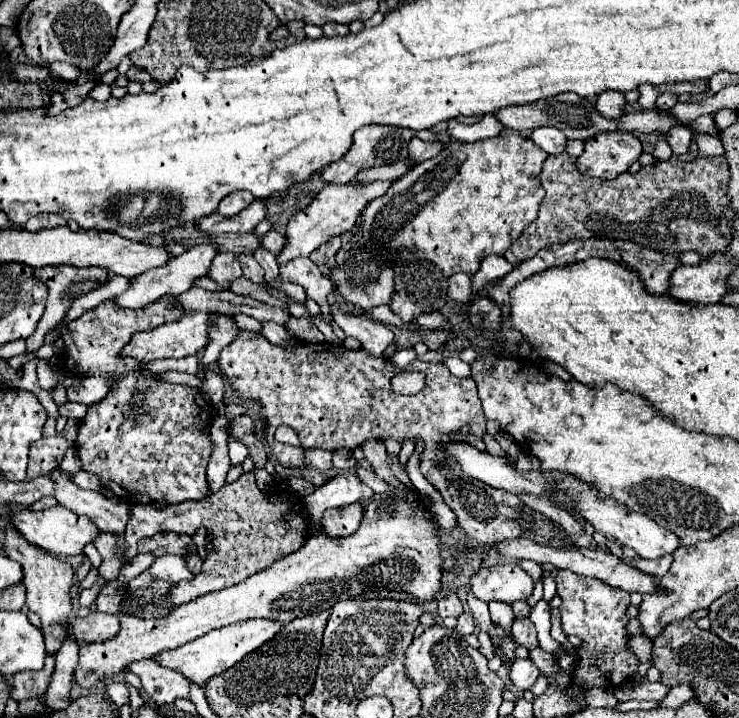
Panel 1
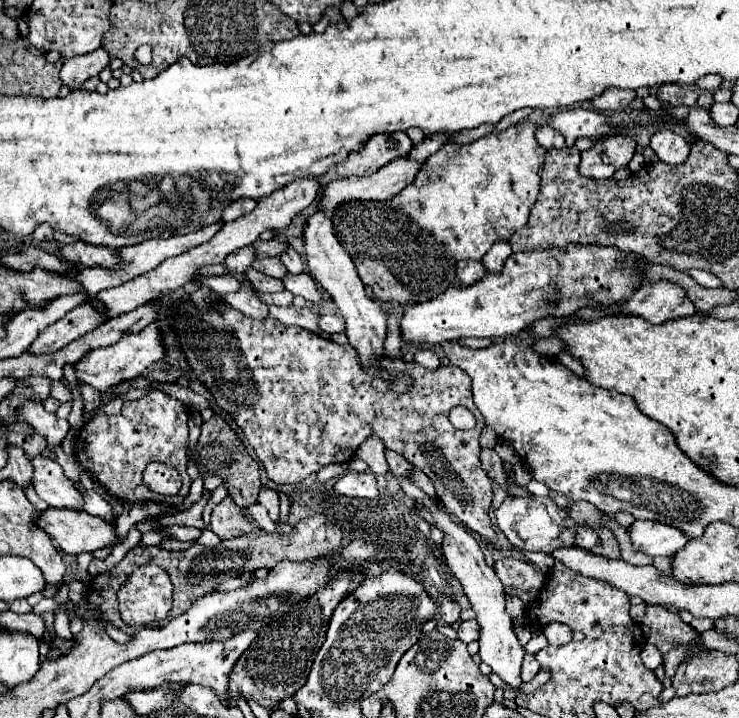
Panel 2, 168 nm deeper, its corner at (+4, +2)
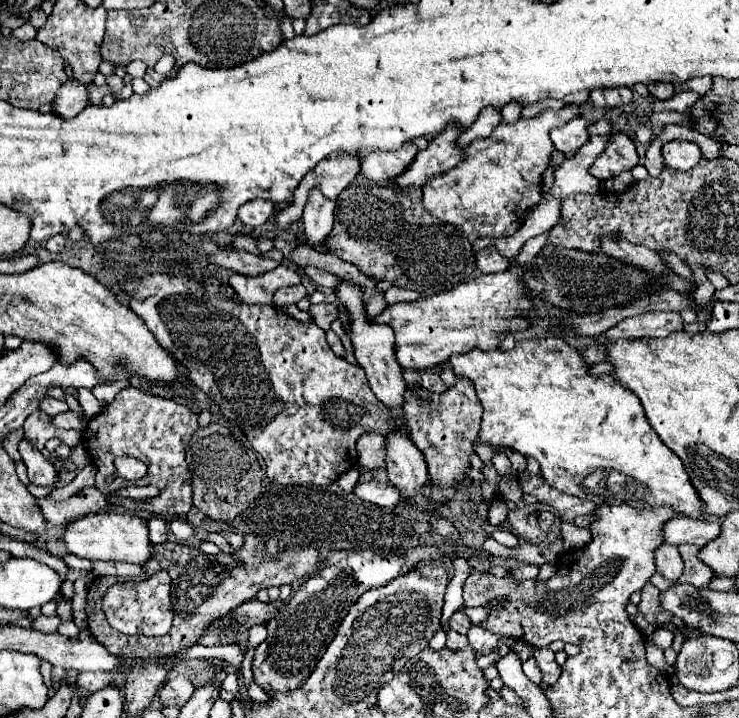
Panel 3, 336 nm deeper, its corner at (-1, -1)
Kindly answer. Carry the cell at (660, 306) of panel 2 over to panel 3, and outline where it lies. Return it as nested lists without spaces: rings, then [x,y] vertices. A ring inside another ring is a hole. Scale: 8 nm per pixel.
[[[649,312],[643,316],[625,318],[605,332],[607,342],[617,340],[639,340],[639,338],[665,338],[671,332],[683,330],[683,320],[679,314]]]

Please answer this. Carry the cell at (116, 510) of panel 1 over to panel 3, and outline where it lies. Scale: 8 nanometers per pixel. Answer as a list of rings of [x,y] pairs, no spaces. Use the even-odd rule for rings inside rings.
[[[23,438],[19,442],[19,452],[21,452],[21,458],[27,466],[27,476],[33,484],[37,486],[53,486],[57,482],[57,470],[55,466],[27,440]]]

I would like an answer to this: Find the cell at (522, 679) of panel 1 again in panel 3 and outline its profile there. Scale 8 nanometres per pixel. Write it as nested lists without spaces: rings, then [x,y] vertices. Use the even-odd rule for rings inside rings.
[[[529,658],[529,660],[523,664],[523,672],[525,672],[525,676],[527,676],[531,682],[541,684],[541,670],[539,670],[535,658]]]

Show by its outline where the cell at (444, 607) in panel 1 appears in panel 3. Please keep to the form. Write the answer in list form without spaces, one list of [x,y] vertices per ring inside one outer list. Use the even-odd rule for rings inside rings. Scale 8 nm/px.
[[[457,610],[457,612],[451,616],[449,626],[451,626],[451,630],[455,630],[455,632],[459,632],[459,634],[467,634],[467,630],[469,630],[473,624],[471,624],[471,620],[469,620],[461,610]]]

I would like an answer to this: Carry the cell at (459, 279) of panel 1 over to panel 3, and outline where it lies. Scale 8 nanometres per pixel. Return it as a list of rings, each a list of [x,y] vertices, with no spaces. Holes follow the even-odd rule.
[[[485,248],[477,252],[477,266],[483,274],[495,274],[509,268],[509,260],[499,254],[497,248]]]

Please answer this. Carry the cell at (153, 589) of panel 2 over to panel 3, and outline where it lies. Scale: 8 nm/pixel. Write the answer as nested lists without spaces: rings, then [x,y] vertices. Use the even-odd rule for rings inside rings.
[[[153,574],[149,580],[123,580],[113,584],[103,596],[103,612],[111,628],[123,634],[143,634],[143,636],[163,636],[171,628],[171,596],[169,596],[169,574]]]

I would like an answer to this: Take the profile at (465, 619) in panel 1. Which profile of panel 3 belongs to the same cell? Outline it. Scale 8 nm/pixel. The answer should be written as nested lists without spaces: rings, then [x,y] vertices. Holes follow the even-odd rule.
[[[473,626],[467,638],[469,638],[469,646],[481,656],[487,656],[501,646],[501,636],[495,636],[489,630],[483,630],[481,626]]]

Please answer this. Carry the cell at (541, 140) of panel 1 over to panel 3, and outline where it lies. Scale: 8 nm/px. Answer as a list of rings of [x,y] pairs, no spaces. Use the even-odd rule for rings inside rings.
[[[573,118],[567,124],[553,128],[551,130],[551,140],[555,144],[555,148],[559,152],[571,152],[571,150],[579,150],[583,144],[589,142],[589,126],[593,122],[589,118]]]

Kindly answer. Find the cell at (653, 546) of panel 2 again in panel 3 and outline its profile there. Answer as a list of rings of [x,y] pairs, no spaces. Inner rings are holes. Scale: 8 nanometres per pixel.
[[[679,516],[675,520],[669,520],[663,528],[663,540],[675,546],[679,544],[705,546],[719,534],[721,534],[721,518],[715,518],[715,516],[709,516],[709,518]]]

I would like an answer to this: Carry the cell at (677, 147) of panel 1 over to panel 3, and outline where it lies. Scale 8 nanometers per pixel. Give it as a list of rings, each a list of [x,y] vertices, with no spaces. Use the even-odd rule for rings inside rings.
[[[671,140],[663,144],[665,166],[675,170],[691,170],[701,160],[701,150],[697,144],[687,140]]]

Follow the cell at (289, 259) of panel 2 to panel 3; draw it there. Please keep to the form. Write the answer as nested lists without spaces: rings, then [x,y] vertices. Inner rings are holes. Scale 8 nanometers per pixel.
[[[305,268],[305,272],[307,272],[307,276],[309,276],[311,280],[315,280],[315,282],[317,282],[319,286],[323,286],[323,288],[335,290],[337,284],[341,284],[341,280],[339,280],[335,274],[329,274],[329,272],[319,270],[319,268]]]

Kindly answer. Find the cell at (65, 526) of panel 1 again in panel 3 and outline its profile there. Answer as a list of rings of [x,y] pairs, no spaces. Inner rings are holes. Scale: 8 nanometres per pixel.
[[[89,514],[87,518],[79,518],[75,526],[67,526],[63,534],[63,542],[71,554],[87,560],[115,560],[115,562],[131,562],[143,566],[153,556],[153,544],[149,540],[147,520],[141,516],[125,514]]]

